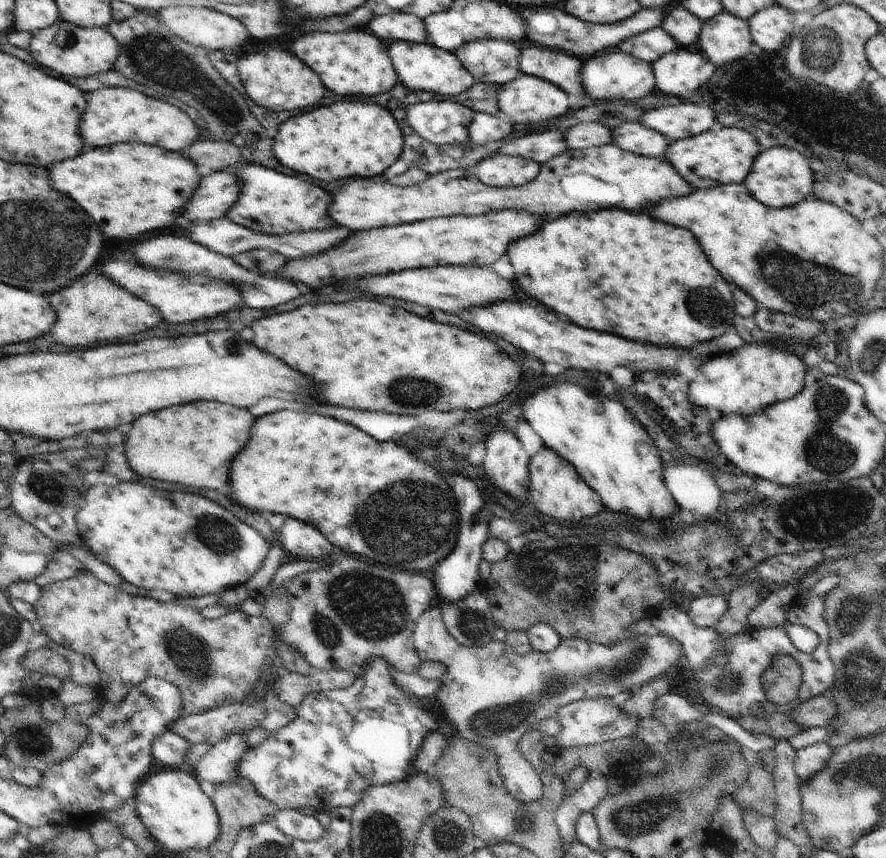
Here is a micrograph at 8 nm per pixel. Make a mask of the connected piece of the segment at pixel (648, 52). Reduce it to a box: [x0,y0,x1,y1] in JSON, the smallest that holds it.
[615,26,678,63]

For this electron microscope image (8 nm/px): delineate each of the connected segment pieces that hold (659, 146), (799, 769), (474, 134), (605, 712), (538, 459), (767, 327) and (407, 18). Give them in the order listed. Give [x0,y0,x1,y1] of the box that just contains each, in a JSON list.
[[612,122,672,157],[795,741,833,783],[469,113,516,145],[555,697,637,749],[529,448,604,522],[755,307,825,339],[366,12,430,43]]

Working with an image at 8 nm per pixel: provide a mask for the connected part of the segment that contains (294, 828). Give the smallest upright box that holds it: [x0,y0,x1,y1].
[273,809,325,841]

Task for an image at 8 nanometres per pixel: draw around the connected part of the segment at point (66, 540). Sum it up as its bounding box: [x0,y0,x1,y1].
[8,460,84,546]

